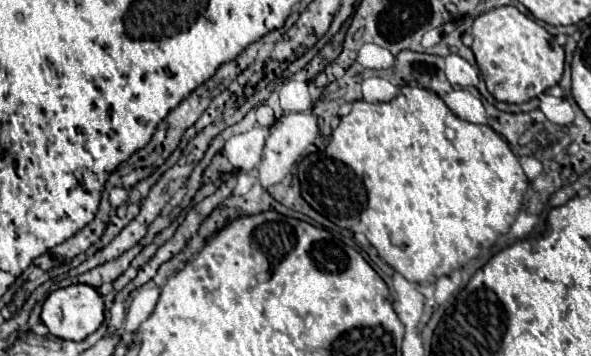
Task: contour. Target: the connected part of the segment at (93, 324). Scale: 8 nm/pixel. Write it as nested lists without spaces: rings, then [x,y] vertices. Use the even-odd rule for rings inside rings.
[[[74,284],[52,292],[42,304],[40,318],[52,336],[62,340],[84,340],[86,336],[96,332],[98,326],[104,322],[104,302],[96,288],[86,284]]]

